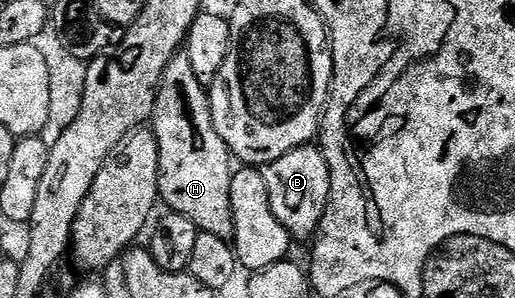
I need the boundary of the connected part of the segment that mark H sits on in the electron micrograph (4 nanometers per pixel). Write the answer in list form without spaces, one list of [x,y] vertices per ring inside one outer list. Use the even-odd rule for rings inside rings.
[[[178,53],[163,73],[151,130],[159,145],[160,202],[169,206],[172,214],[187,217],[198,231],[232,240],[235,221],[231,213],[231,181],[235,160],[223,137],[219,137],[219,129],[215,129],[206,84],[183,53]]]

